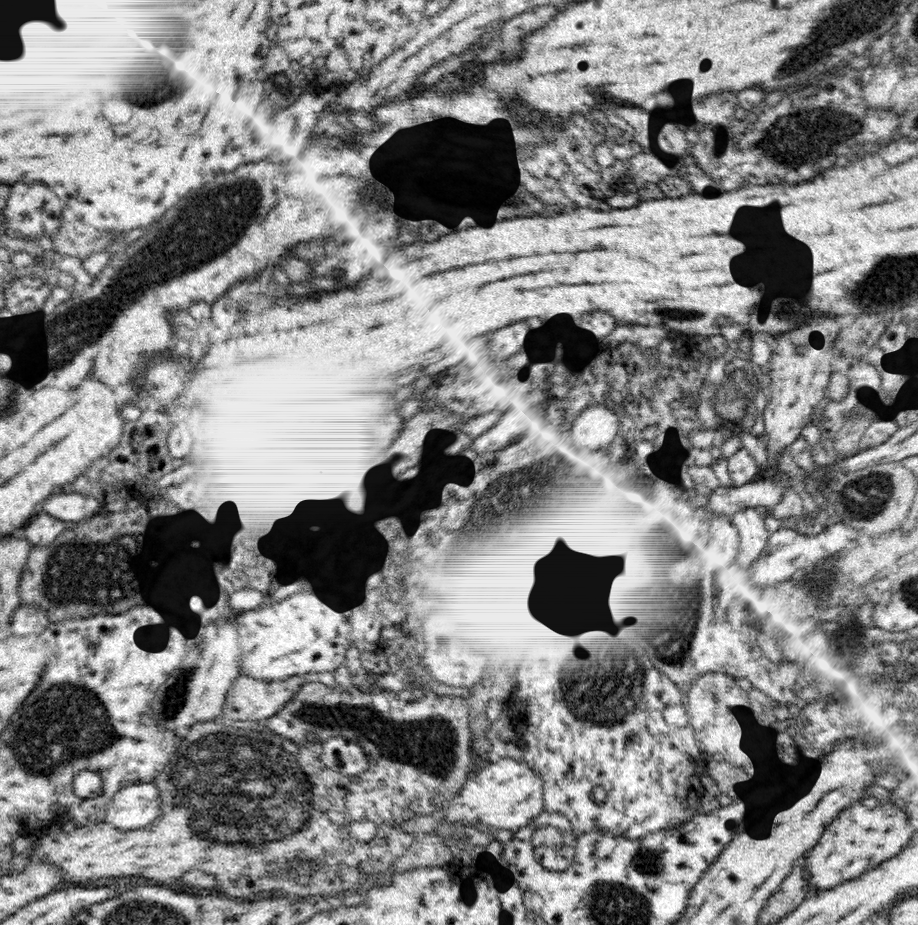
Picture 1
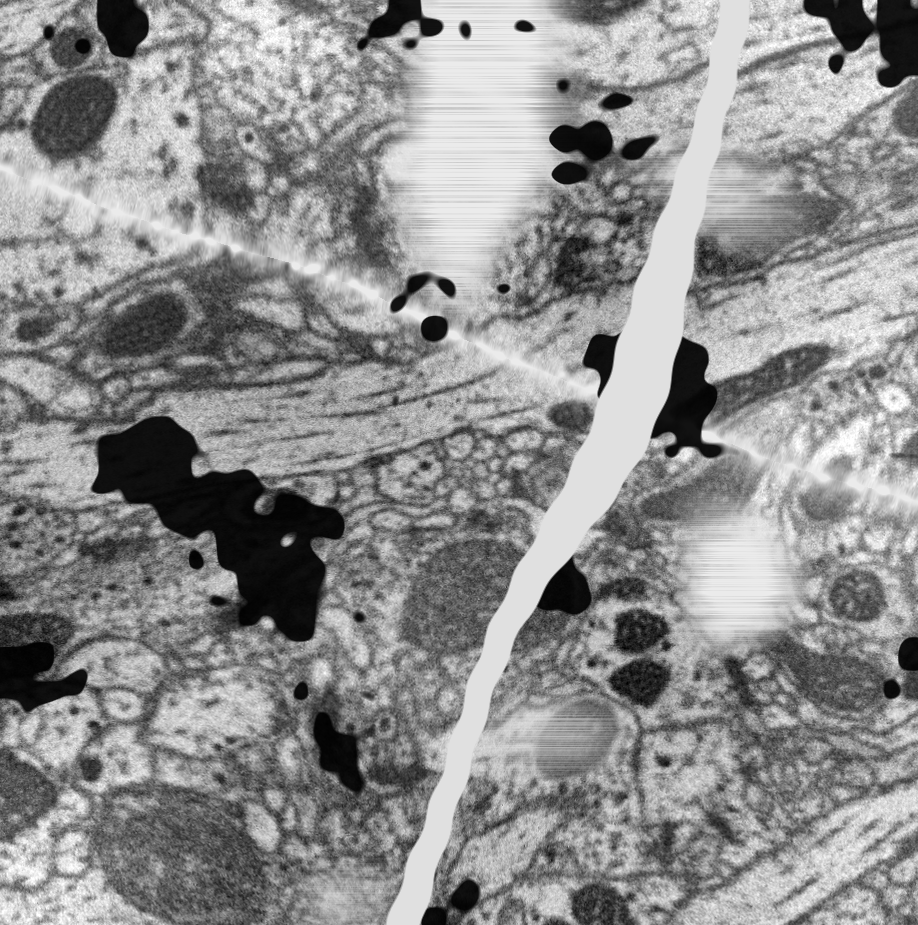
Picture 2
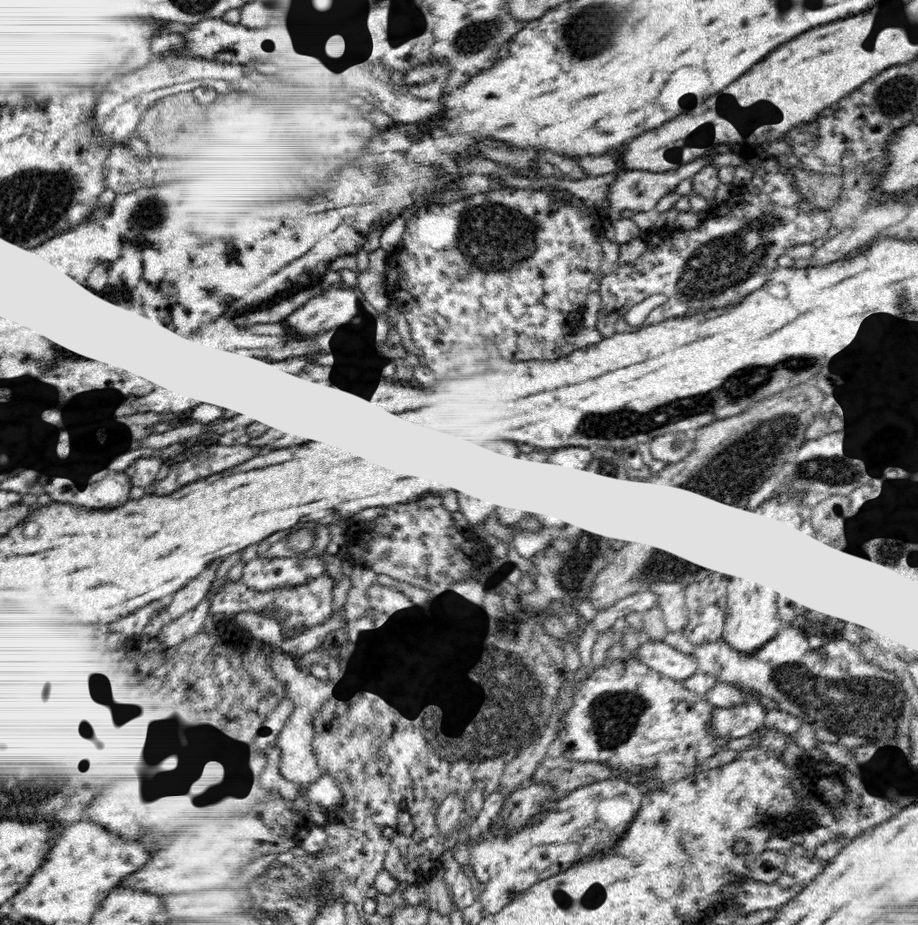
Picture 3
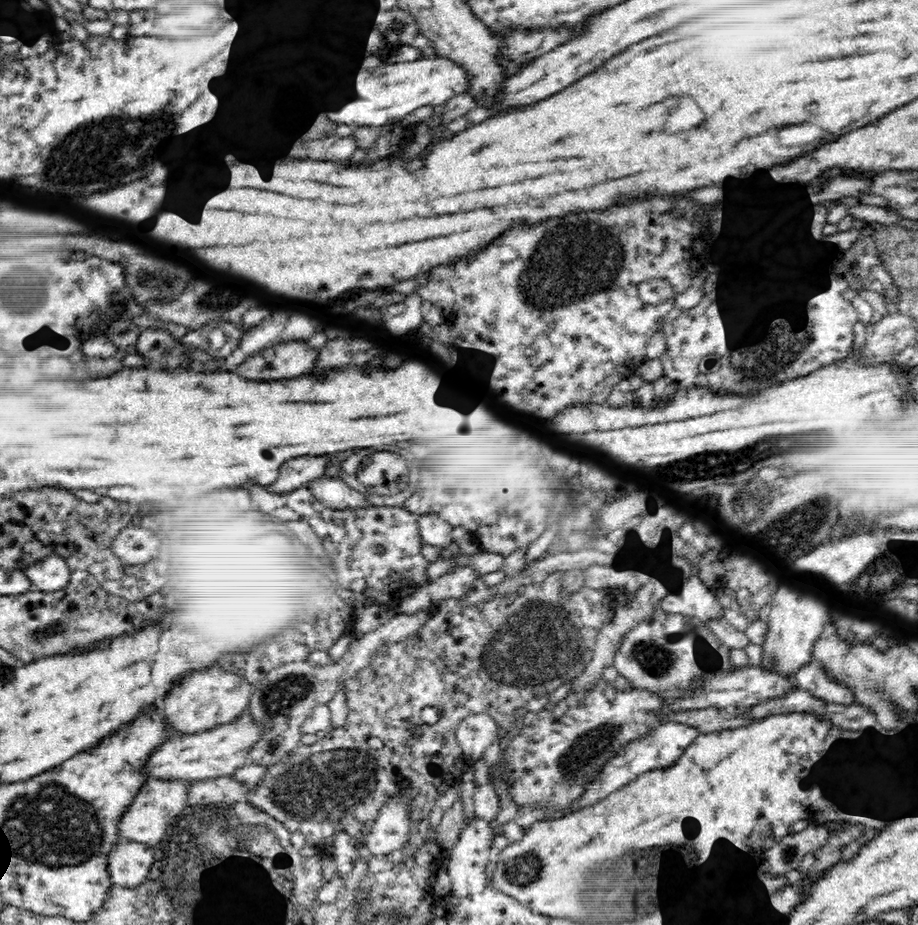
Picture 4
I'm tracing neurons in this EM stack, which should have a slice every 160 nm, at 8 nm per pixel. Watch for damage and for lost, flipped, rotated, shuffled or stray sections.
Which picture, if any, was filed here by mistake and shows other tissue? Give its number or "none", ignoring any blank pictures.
none

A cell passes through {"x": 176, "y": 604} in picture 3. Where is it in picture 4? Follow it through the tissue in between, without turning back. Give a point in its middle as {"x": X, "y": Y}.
{"x": 295, "y": 475}

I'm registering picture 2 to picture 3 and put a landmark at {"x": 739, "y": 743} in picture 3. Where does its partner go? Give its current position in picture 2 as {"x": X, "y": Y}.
{"x": 735, "y": 690}

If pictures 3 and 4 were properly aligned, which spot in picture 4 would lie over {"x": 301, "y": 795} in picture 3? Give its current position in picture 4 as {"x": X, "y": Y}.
{"x": 334, "y": 690}

